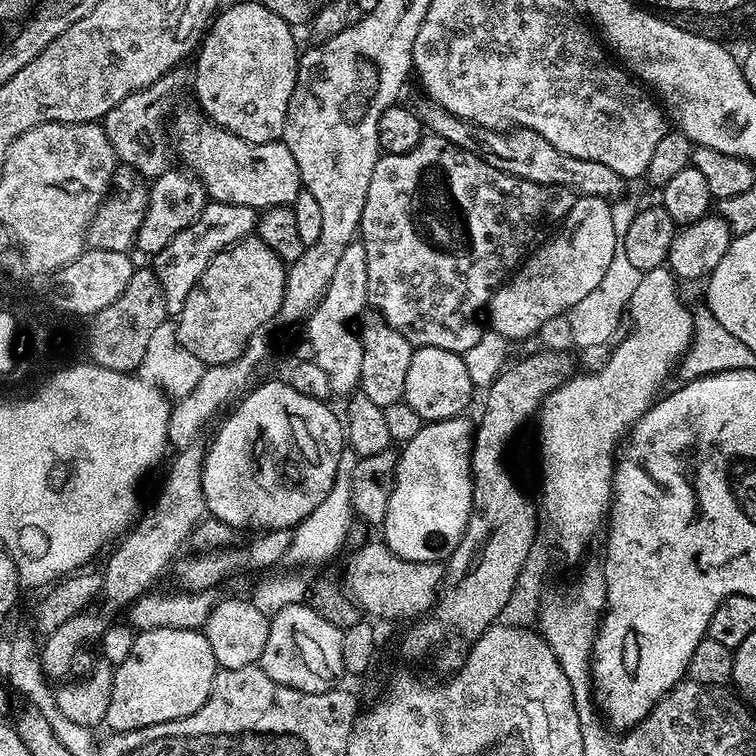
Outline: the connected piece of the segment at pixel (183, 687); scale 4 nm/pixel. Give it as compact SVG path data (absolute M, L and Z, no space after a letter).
M149 628L141 631L126 662L115 665L110 707L106 709L104 724L112 727L113 733L118 733L186 718L206 702L217 671L214 650L210 650L210 642L204 637L203 631L195 628Z

